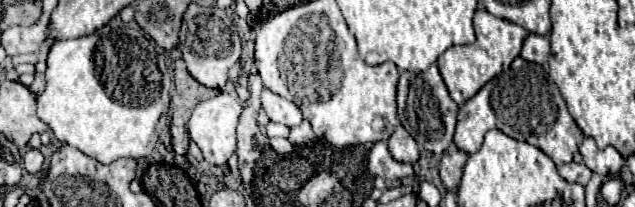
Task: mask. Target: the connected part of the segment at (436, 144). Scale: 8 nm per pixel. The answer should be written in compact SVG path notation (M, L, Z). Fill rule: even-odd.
M432 64L426 72L402 72L398 80L398 118L402 126L414 136L420 148L430 150L434 154L442 154L452 144L452 134L456 126L458 104L450 98L438 66Z

